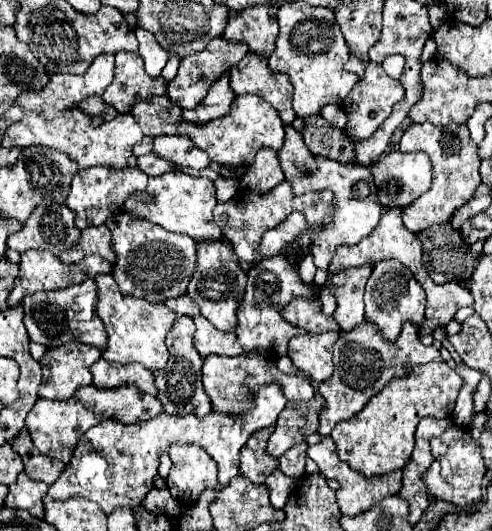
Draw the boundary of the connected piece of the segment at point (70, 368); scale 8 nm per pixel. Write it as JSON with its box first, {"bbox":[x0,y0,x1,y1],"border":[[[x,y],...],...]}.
{"bbox":[39,341,101,401],"border":[[[77,341],[47,349],[41,357],[43,383],[39,387],[39,397],[57,401],[69,399],[79,387],[91,385],[93,377],[89,367],[97,359],[101,359],[99,349]]]}

